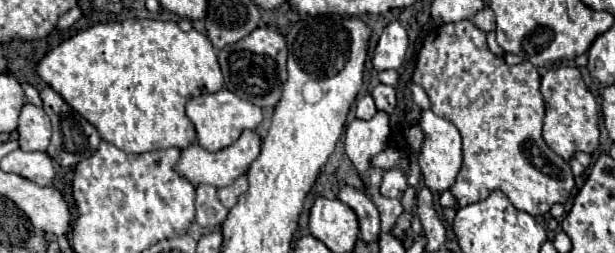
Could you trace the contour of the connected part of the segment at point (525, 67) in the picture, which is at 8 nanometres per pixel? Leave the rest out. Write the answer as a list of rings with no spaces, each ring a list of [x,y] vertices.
[[[457,21],[445,23],[425,37],[425,43],[417,57],[413,81],[421,83],[421,87],[429,95],[431,111],[439,117],[449,119],[463,137],[463,165],[457,175],[457,181],[449,189],[451,195],[455,197],[455,209],[477,203],[495,189],[501,189],[517,209],[533,217],[547,213],[555,203],[567,201],[575,187],[573,173],[569,163],[555,155],[551,147],[547,147],[547,143],[543,141],[541,127],[545,103],[539,91],[541,77],[531,63],[527,61],[521,61],[519,65],[503,63],[489,51],[485,31],[475,27],[471,21]]]

